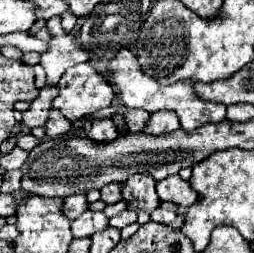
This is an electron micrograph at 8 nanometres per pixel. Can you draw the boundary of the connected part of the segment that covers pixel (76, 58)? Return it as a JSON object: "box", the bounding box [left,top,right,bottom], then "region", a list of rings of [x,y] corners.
{"box":[40,17,90,85],"region":[[[52,17],[46,27],[50,29],[52,33],[52,39],[50,39],[50,49],[46,53],[42,53],[42,61],[40,65],[46,69],[46,85],[56,85],[62,77],[62,73],[68,69],[68,67],[74,67],[78,63],[86,63],[90,61],[90,55],[88,51],[84,51],[78,41],[66,33],[60,25],[60,19],[58,17]]]}

